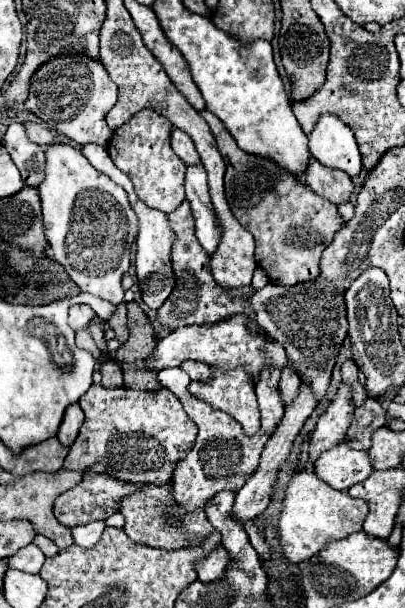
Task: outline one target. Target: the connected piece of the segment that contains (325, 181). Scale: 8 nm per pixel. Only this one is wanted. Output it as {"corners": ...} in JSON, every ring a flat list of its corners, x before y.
{"corners":[[309,158,307,168,303,172,303,180,313,192,317,192,319,196,325,196,333,204,341,204,341,202,349,200,349,196,353,192,351,178,343,170,327,168,321,162,317,162,315,158]]}

